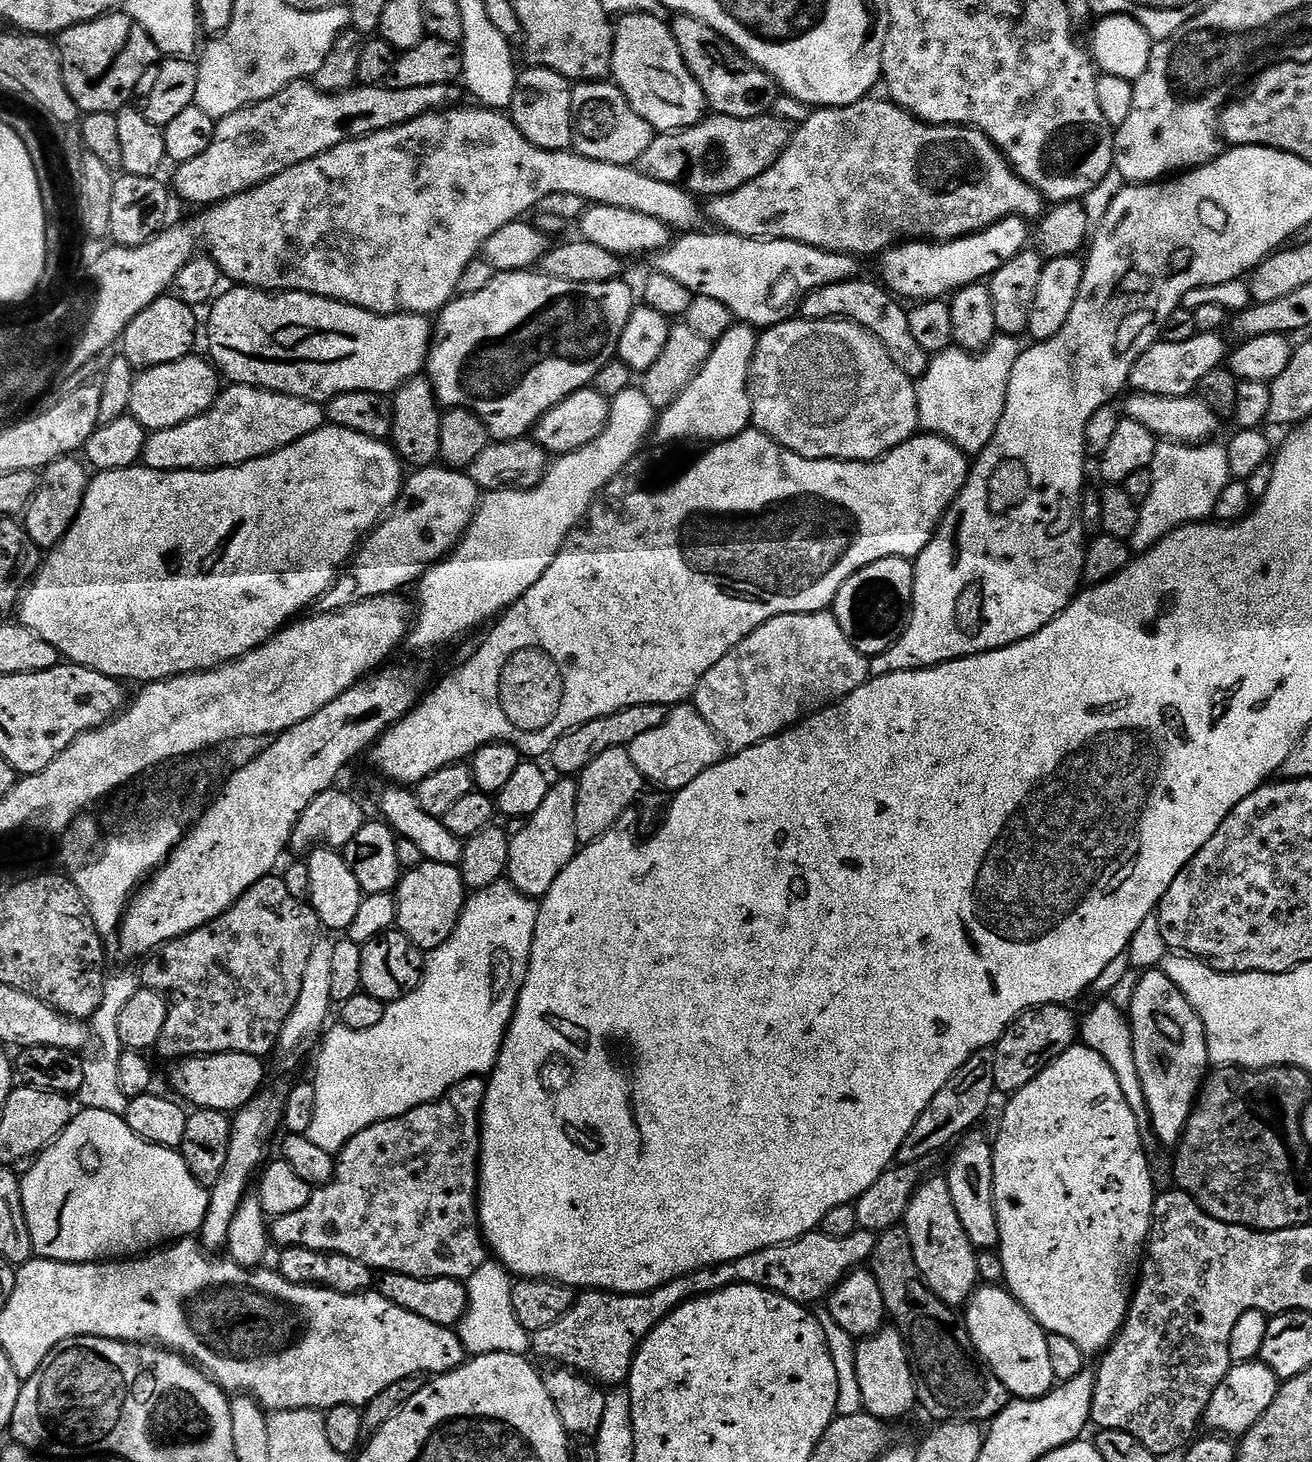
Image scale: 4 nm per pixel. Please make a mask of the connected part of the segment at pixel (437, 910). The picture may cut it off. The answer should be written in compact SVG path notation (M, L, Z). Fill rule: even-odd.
M425 862L416 868L407 869L394 889L396 897L396 928L425 953L434 951L454 930L464 909L466 889L464 875L455 864Z

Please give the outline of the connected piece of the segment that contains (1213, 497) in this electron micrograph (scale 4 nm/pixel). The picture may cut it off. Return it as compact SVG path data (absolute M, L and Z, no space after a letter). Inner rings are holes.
M1157 443L1151 466L1153 489L1139 505L1140 517L1137 529L1130 539L1133 553L1149 552L1162 538L1169 536L1184 524L1207 521L1216 511L1218 494L1226 490L1232 471L1228 461L1228 449L1223 443L1202 444Z

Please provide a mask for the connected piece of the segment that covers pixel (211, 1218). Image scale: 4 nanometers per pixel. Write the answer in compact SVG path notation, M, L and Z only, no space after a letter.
M261 1094L235 1113L230 1134L230 1154L226 1154L226 1167L222 1170L222 1178L218 1178L218 1182L211 1185L206 1218L198 1233L205 1249L220 1250L227 1245L234 1214L238 1214L238 1206L242 1206L245 1196L249 1195L248 1183L251 1182L252 1175L254 1180L265 1163L264 1147L267 1146L272 1131L281 1127L283 1111L284 1102L279 1095L276 1097Z

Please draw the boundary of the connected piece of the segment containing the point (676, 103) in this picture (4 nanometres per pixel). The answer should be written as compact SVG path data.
M626 13L615 21L614 31L611 79L652 129L657 133L677 132L705 119L702 86L690 74L667 19L648 13Z

